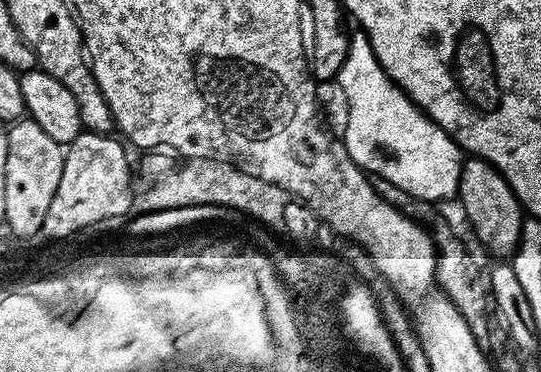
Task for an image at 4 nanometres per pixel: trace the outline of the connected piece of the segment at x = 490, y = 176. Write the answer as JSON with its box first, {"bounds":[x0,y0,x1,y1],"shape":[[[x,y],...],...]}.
{"bounds":[459,159,523,257],"shape":[[[466,159],[461,165],[459,199],[466,207],[467,218],[489,256],[512,257],[521,242],[523,209],[521,203],[517,201],[516,194],[511,190],[511,186],[503,178],[503,174],[499,174],[499,170],[485,160]]]}

